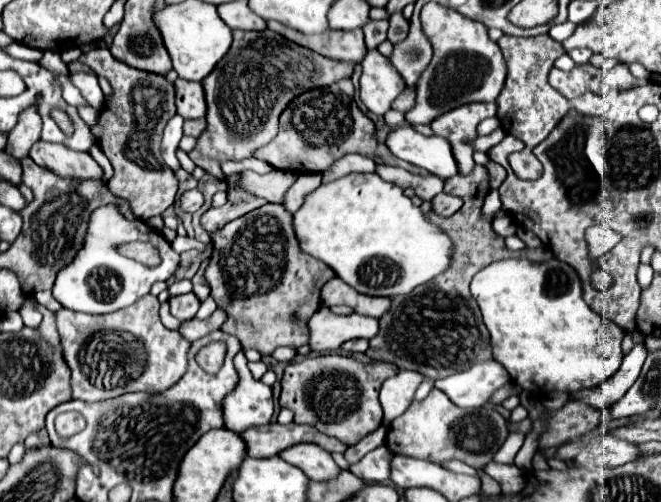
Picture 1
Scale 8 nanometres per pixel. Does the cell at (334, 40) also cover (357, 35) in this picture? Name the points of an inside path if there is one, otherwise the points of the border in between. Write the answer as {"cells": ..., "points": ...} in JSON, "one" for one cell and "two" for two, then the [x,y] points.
{"cells":"one","points":[[335,41]]}

